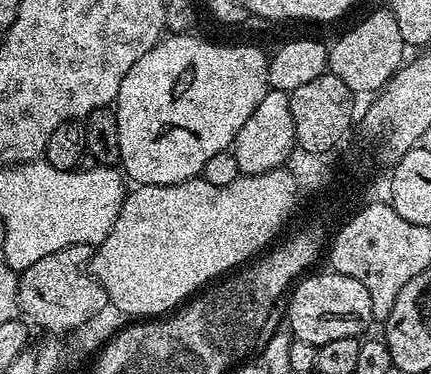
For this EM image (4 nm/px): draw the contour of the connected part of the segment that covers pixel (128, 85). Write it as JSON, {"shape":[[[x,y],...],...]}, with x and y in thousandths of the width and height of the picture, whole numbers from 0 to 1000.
{"shape":[[[411,88],[383,96],[302,190],[292,190],[292,211],[283,211],[283,233],[274,233],[274,254],[265,273],[269,316],[274,318],[274,393],[278,396],[278,441],[285,460],[299,476],[309,473],[316,495],[392,495],[394,489],[422,489],[439,484],[443,473],[459,473],[471,465],[478,433],[494,414],[536,401],[552,350],[580,318],[589,286],[608,275],[608,254],[617,254],[626,235],[622,225],[622,158],[624,144],[610,142],[594,120],[508,120],[501,110],[480,110],[473,99],[455,99],[445,88]]]}

